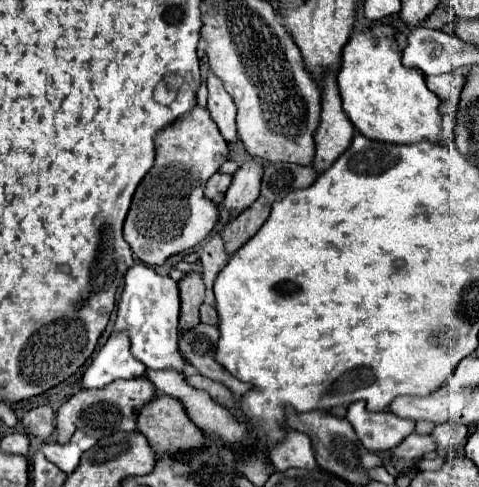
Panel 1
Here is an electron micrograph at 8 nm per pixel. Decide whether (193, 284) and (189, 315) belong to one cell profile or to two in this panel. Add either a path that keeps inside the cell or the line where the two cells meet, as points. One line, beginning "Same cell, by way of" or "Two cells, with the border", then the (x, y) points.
Same cell, by way of (188, 300)

